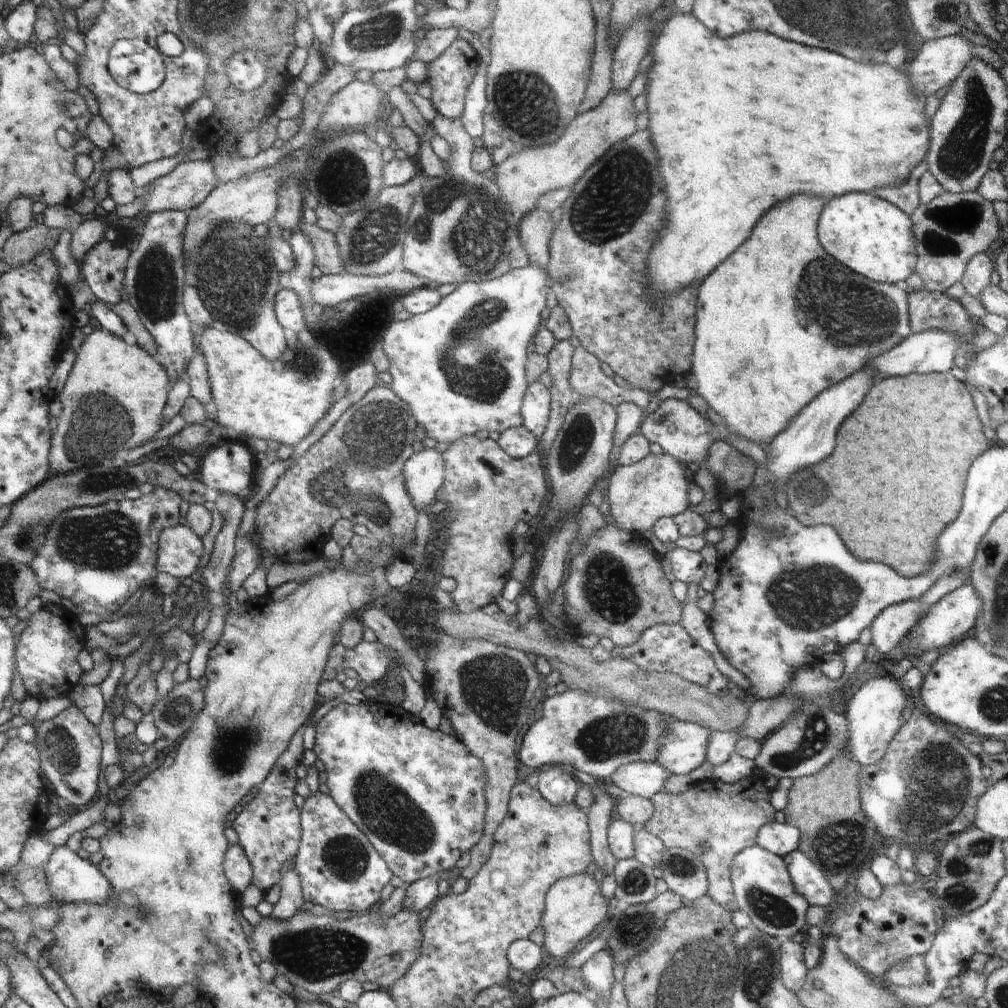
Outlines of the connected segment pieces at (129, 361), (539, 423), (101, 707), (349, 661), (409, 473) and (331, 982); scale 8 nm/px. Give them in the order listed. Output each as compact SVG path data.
M94 331L77 353L75 365L61 394L63 410L57 422L50 477L100 465L108 462L108 458L116 458L152 440L164 425L164 410L168 407L170 389L174 385L170 372L158 358L132 339L120 338L112 332Z
M538 380L529 383L522 405L523 427L537 438L547 430L551 417L551 392Z
M102 685L76 686L68 698L77 708L80 708L88 716L95 726L99 728L104 724L104 718L108 710L108 702L103 694Z
M361 641L354 649L346 651L344 665L358 674L362 686L372 686L385 676L394 657L397 657L396 652L382 642Z
M419 448L406 463L404 477L416 511L428 508L446 478L444 454L436 448Z
M406 906L390 920L384 920L378 907L376 910L368 910L366 914L358 914L346 920L334 918L329 912L316 915L302 908L294 912L292 918L286 920L263 917L261 922L252 928L252 950L256 950L256 956L260 961L270 962L278 975L288 979L294 990L301 989L310 996L334 992L348 980L358 980L360 983L372 982L378 984L380 989L390 990L405 976L411 964L416 962L416 958L420 958L424 924L419 917L420 912L414 912Z

